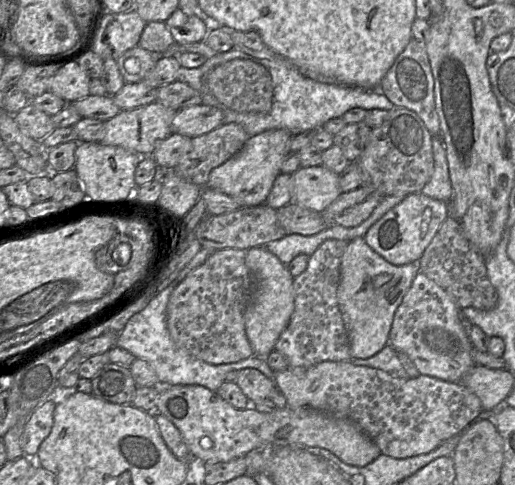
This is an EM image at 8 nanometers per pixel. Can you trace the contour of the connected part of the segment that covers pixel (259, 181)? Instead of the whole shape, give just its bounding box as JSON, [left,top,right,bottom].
[207,129,291,207]

